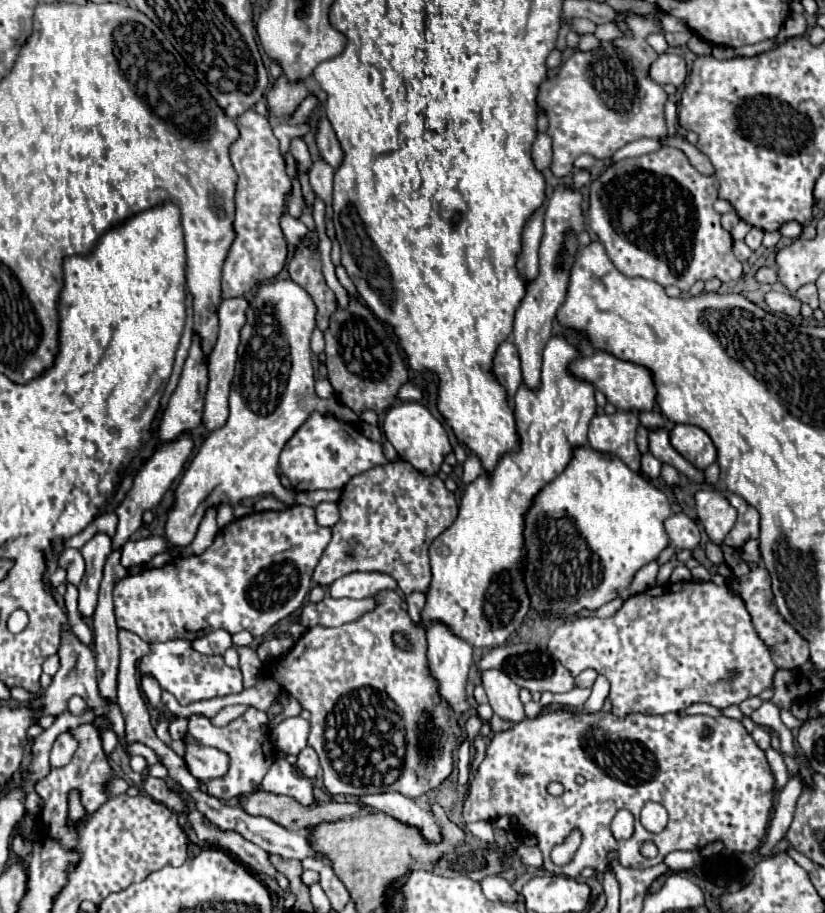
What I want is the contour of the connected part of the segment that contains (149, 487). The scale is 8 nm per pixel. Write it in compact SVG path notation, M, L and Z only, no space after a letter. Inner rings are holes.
M182 434L182 438L180 438L178 442L170 442L170 446L160 446L160 448L150 456L150 460L142 466L142 470L138 472L138 476L136 476L136 480L134 480L132 490L126 494L122 506L118 506L118 510L116 510L120 522L118 522L116 534L112 536L112 550L120 550L120 548L128 542L130 534L134 534L134 532L142 526L142 514L144 514L144 510L154 508L154 506L162 500L164 492L170 488L170 484L174 482L174 478L180 476L180 472L184 470L184 464L186 464L186 460L188 460L190 452L192 452L192 446L194 446L194 444L192 444L190 436L188 436L188 434Z

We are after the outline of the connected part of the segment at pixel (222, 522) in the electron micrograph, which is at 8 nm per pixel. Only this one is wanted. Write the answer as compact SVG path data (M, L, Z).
M222 504L220 510L218 510L218 528L226 528L230 522L234 520L234 514L232 514L232 508L228 504Z

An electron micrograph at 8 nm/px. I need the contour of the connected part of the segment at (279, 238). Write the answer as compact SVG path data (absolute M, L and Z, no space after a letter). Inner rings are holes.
M246 110L236 118L240 138L230 146L230 160L238 172L236 186L236 240L224 262L224 298L248 294L258 284L276 278L286 266L288 244L280 220L286 210L286 196L292 192L292 178L286 174L286 162L280 154L278 140L272 134L266 116Z

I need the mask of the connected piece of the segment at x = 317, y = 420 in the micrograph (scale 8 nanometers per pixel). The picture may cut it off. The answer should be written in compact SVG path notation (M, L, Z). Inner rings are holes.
M314 412L286 442L279 456L279 472L286 476L294 492L306 490L342 490L354 474L362 474L374 466L388 462L382 444L372 442L358 432L356 426L342 422L330 414Z

